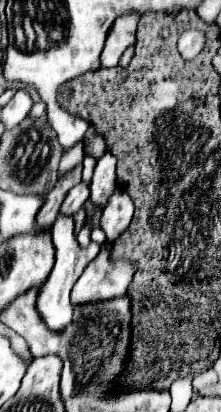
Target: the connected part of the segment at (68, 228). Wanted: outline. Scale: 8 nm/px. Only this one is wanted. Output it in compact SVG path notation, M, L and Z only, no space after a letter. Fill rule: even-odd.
M67 215L57 217L57 221L51 227L51 233L53 233L53 245L55 245L55 265L53 265L47 281L43 283L43 287L39 291L37 309L43 317L43 321L47 323L47 327L53 329L53 331L59 331L59 329L65 329L73 319L73 307L71 307L71 301L69 301L69 293L71 293L75 281L81 277L87 263L91 259L95 259L95 255L99 253L99 245L93 243L89 247L81 247L77 243L77 237L75 237L73 217L67 217Z

